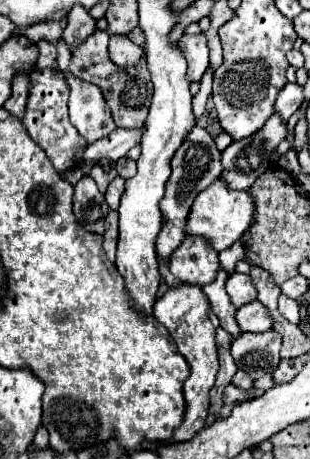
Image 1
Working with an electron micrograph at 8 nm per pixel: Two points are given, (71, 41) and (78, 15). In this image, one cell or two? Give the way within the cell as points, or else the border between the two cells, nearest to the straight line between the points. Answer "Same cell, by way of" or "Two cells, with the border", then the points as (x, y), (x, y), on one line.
Same cell, by way of (70, 39)

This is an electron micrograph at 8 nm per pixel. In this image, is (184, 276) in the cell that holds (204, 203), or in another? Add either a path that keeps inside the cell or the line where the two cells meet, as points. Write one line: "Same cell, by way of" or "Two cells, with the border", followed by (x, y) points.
Two cells, with the border (186, 237), (200, 236), (201, 238), (204, 238), (207, 242), (209, 242), (209, 244), (213, 247), (213, 250), (216, 250), (218, 253)

